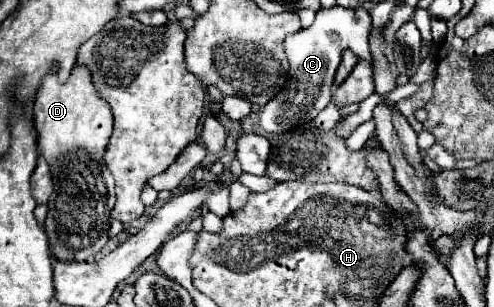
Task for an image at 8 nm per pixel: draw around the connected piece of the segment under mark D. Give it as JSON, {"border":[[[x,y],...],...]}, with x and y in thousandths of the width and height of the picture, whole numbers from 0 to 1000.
{"border":[[[154,208],[134,267],[117,267],[113,235],[97,235],[89,248],[65,358],[69,358],[69,410],[77,423],[77,495],[101,534],[109,586],[109,632],[97,651],[97,704],[89,723],[105,827],[121,847],[174,847],[186,827],[186,801],[198,801],[198,821],[215,801],[223,691],[235,651],[231,580],[223,573],[223,554],[211,547],[215,541],[211,489],[231,410],[227,352],[219,352],[219,332],[206,332],[202,306],[194,306],[182,228],[170,208]]]}

